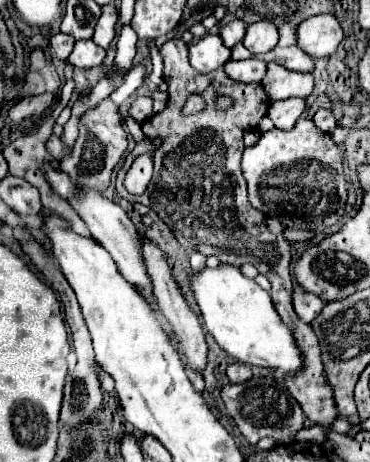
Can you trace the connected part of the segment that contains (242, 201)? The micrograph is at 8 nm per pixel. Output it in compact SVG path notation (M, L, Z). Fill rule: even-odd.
M170 39L160 47L160 53L164 57L164 79L168 81L168 107L162 113L152 115L148 121L142 123L142 131L146 135L144 141L136 143L136 147L126 155L124 165L118 171L118 179L116 179L116 191L120 197L132 201L132 203L142 203L150 209L154 209L158 213L158 217L172 229L176 241L184 247L184 249L196 249L204 255L216 255L222 263L230 263L230 265L244 265L244 263L252 263L258 273L266 275L266 279L272 283L272 301L276 305L276 311L280 313L280 319L284 321L284 325L288 325L292 329L292 335L296 337L296 343L300 345L300 353L304 357L304 369L300 369L300 373L286 373L284 377L284 385L288 387L290 395L300 403L304 415L322 427L330 427L334 423L334 419L338 417L336 413L336 405L332 399L332 387L328 385L328 379L324 377L324 365L320 359L320 347L318 347L318 339L312 331L310 325L302 323L294 309L292 309L292 277L290 277L290 243L282 237L282 223L276 219L266 219L264 213L256 211L250 203L248 203L248 193L246 193L246 179L242 177L240 171L240 157L244 151L244 143L242 143L242 133L248 129L256 129L258 121L266 115L268 111L268 97L262 89L260 83L238 83L232 81L224 75L222 69L216 69L212 73L196 73L196 69L192 69L192 65L188 63L188 45L182 39ZM190 95L200 95L206 101L204 111L194 113L194 115L184 115L182 107L186 103L186 99ZM216 95L232 95L236 97L236 105L230 111L218 111L214 105L214 97ZM152 137L162 137L164 143L160 149L154 149L154 177L148 185L148 189L142 195L130 195L124 189L124 175L130 169L130 163L138 157L138 153L146 153L152 151Z

